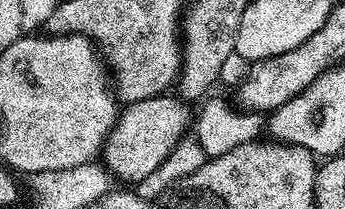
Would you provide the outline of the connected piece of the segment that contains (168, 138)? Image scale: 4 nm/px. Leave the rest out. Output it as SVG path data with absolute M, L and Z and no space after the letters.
M171 92L159 94L149 100L137 100L136 102L124 105L121 113L116 117L115 126L107 137L107 143L105 143L101 151L102 161L107 169L111 171L112 175L116 179L121 178L125 181L122 183L136 184L145 180L151 172L156 172L157 168L164 164L169 154L177 148L178 142L183 140L188 133L187 125L189 127L192 125L193 110L191 112L190 108L186 105L190 106L182 97L176 96Z

